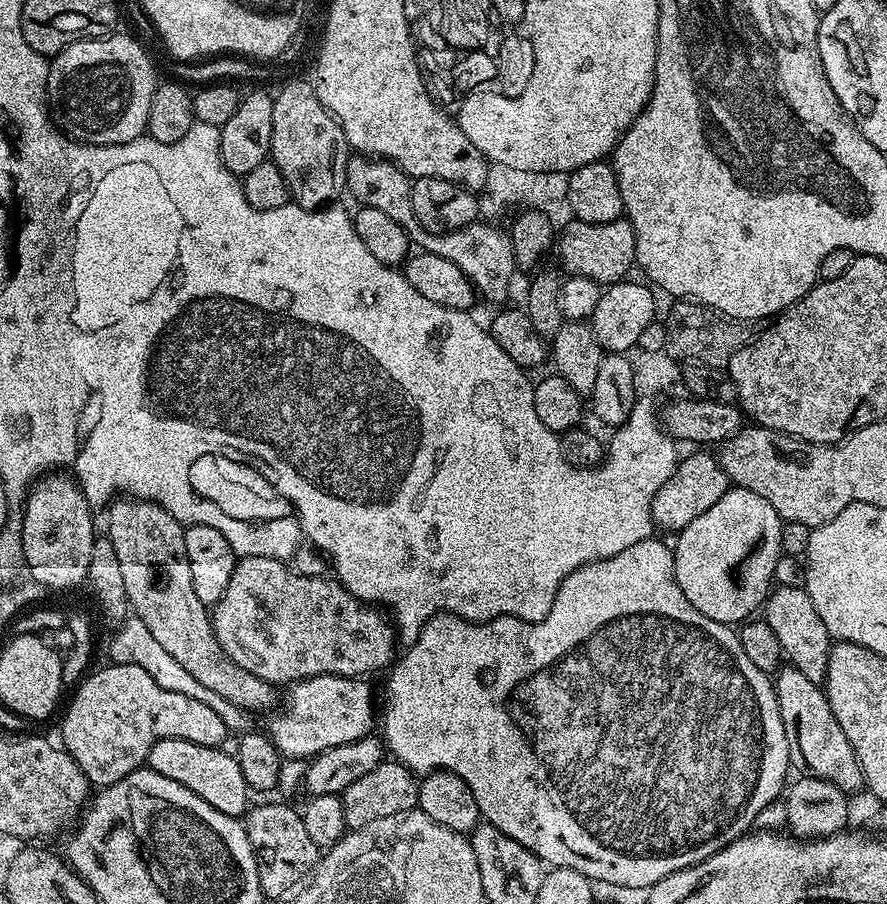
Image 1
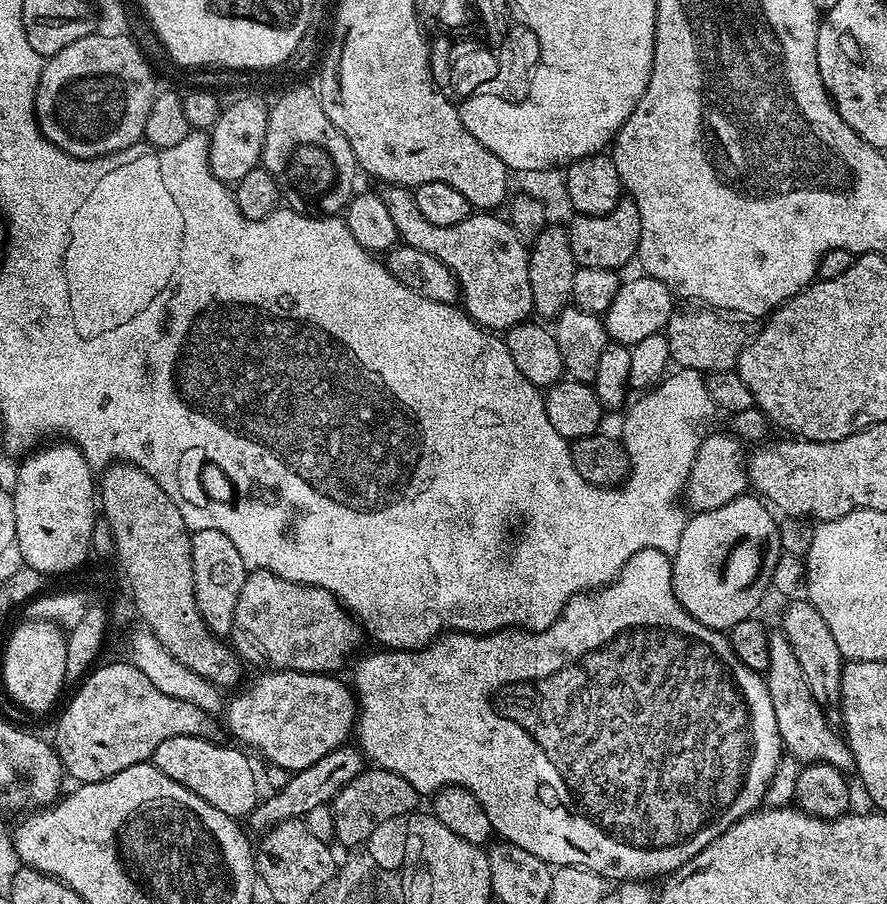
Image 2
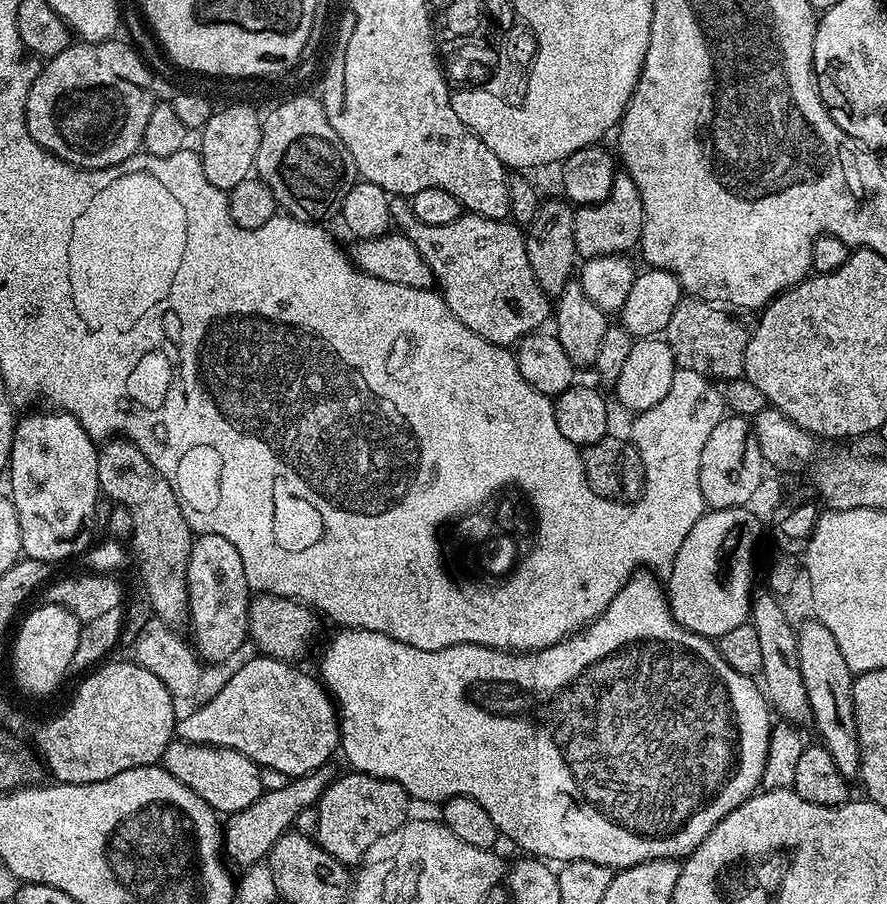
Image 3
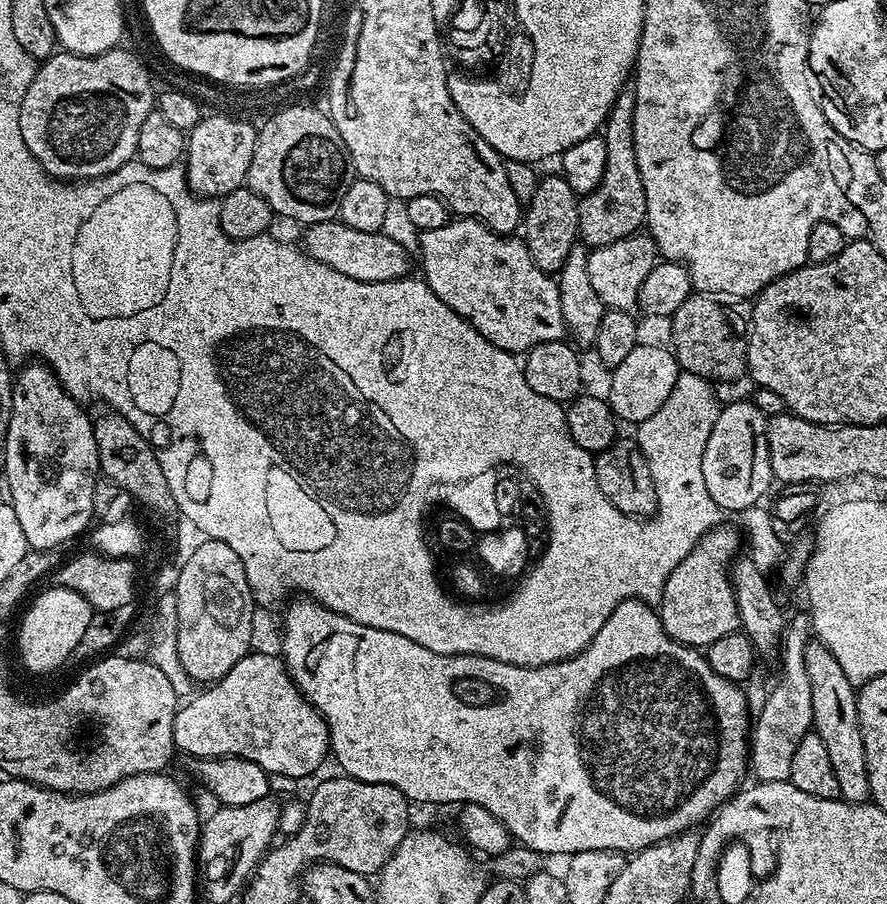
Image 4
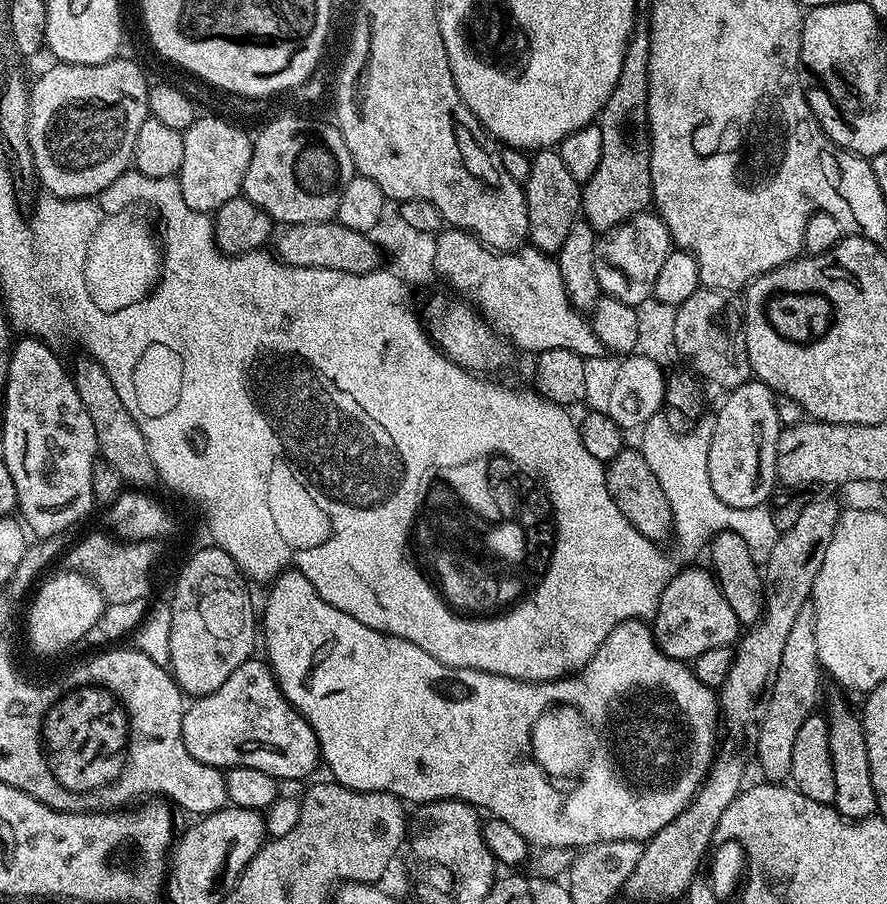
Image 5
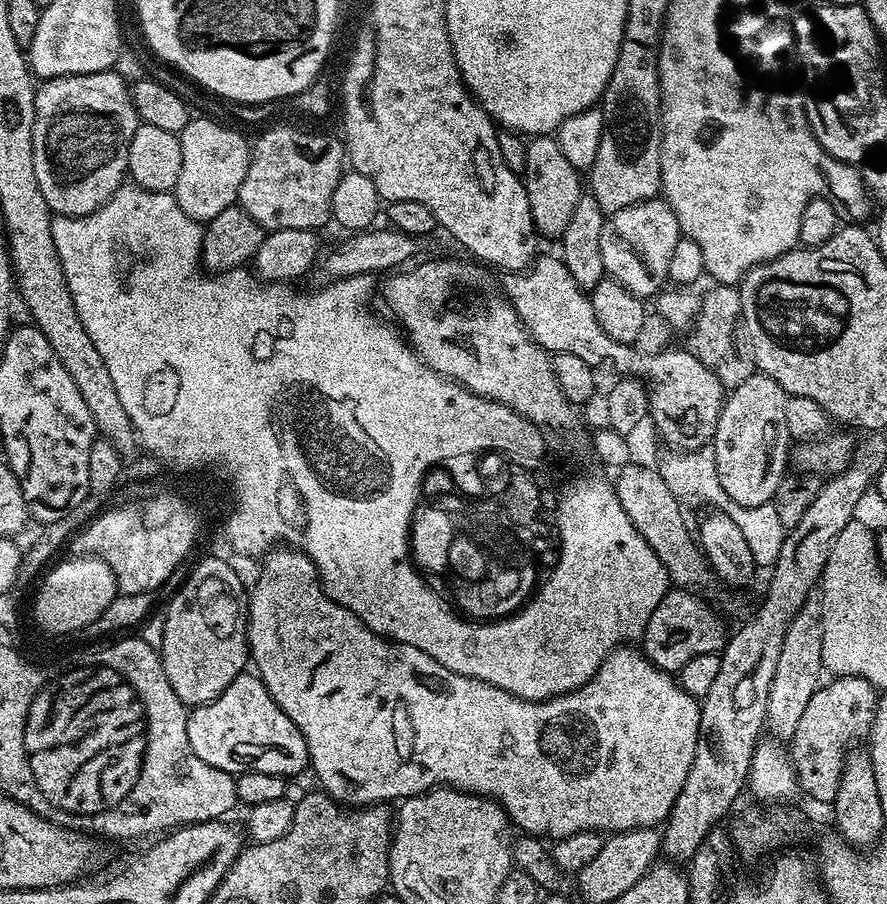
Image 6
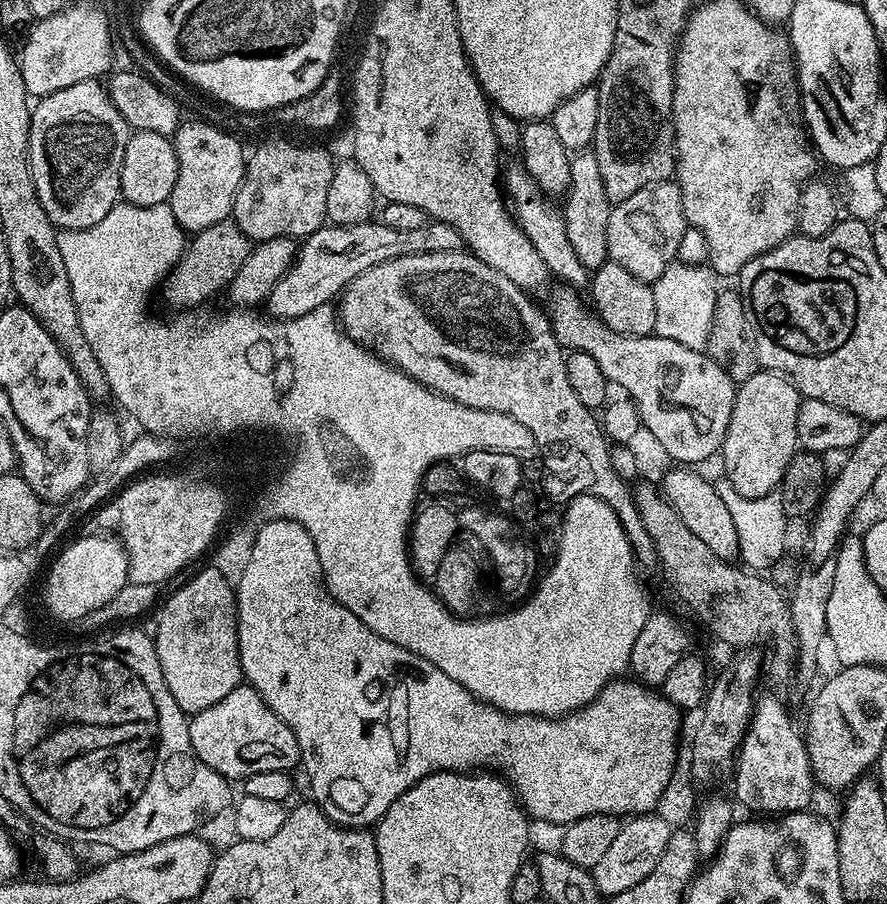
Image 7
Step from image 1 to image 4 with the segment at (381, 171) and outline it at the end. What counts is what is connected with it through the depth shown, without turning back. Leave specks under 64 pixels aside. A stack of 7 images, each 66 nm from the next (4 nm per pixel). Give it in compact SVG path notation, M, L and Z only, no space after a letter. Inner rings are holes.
M467 218L449 219L448 224L439 230L419 233L418 239L420 264L424 267L422 279L447 308L457 312L474 330L478 330L478 334L482 334L482 338L513 354L526 354L534 344L565 339L562 298L556 281L535 265L523 239L495 232L482 221Z

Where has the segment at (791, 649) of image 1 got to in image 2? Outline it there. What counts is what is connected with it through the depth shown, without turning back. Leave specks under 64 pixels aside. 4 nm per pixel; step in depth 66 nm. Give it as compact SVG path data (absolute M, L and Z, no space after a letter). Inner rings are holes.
M796 598L789 604L792 605L784 612L783 634L802 666L802 674L806 674L806 686L810 686L810 694L814 694L814 702L818 702L830 723L839 725L842 720L839 707L842 670L846 663L844 655L838 650L838 642L834 642L834 634L830 634L830 626L826 626L822 614L818 614L818 610L807 598Z

